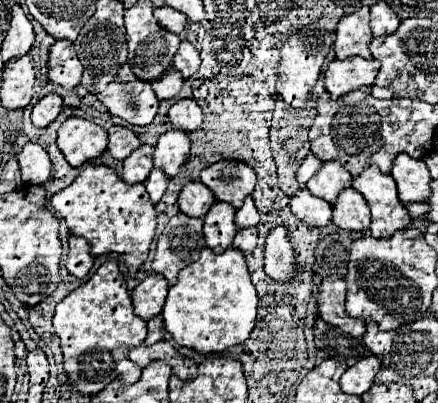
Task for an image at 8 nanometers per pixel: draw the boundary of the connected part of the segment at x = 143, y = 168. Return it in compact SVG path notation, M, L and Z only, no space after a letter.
M139 146L137 150L133 150L125 160L123 160L123 170L121 170L121 178L127 184L137 184L143 182L151 168L153 168L153 146Z

